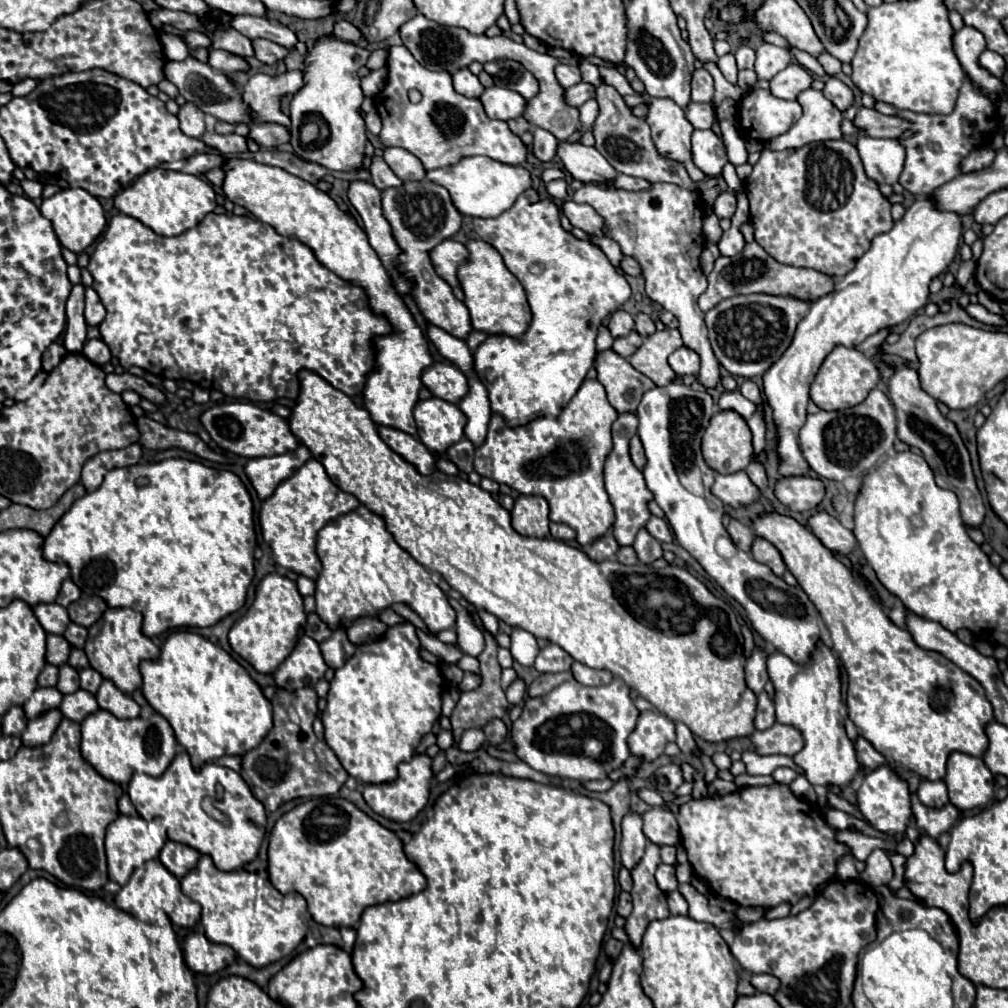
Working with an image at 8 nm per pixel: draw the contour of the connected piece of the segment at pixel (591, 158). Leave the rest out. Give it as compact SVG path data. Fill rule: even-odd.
M559 142L555 156L563 162L565 170L581 182L607 182L617 178L617 170L595 150L583 144Z

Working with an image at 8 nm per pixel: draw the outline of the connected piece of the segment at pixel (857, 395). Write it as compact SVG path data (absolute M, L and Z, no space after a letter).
M837 346L821 364L813 384L811 384L811 400L821 408L821 410L845 410L851 406L861 404L867 394L879 384L879 370L873 364L871 358L863 356L855 348L847 346Z

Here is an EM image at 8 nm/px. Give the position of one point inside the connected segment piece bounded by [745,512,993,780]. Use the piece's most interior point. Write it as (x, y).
(916, 707)

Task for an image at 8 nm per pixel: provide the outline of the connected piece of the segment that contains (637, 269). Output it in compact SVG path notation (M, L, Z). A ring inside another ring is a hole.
M629 256L623 258L621 268L623 268L623 272L629 274L629 276L641 276L641 264L639 264L635 258L629 258Z

